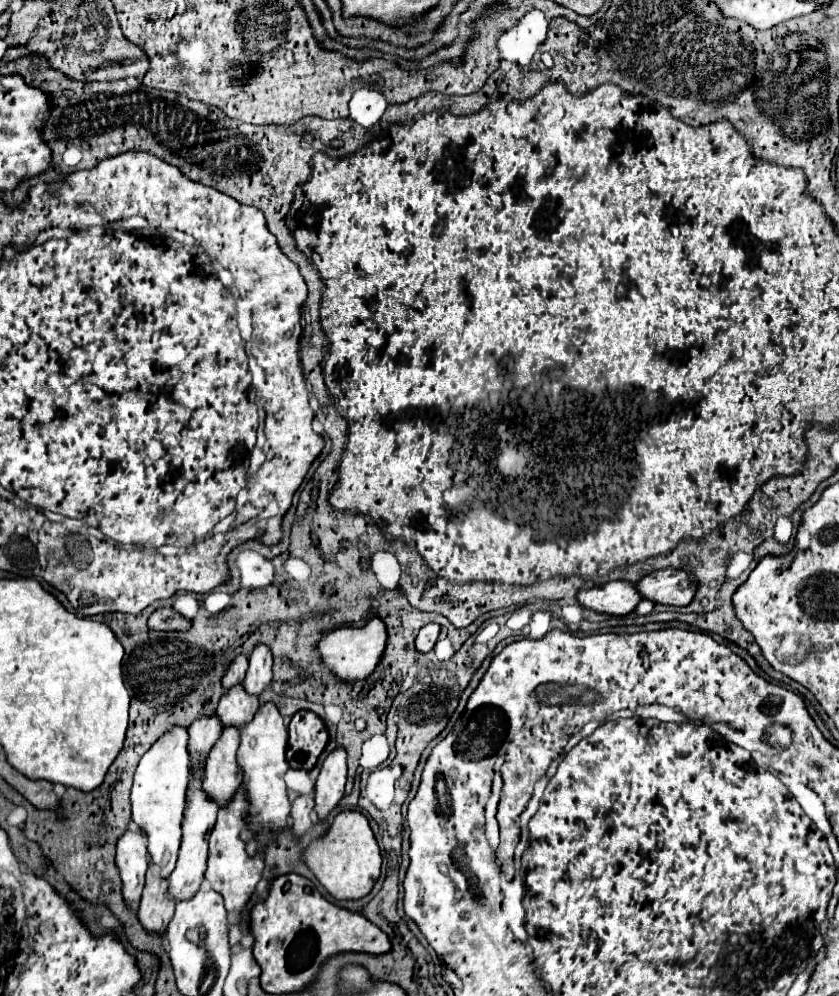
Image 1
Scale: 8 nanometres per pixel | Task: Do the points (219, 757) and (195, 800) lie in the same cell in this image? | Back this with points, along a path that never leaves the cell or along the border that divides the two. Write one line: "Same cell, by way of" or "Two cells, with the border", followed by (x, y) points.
Two cells, with the border (205, 760), (205, 776), (203, 783), (204, 790), (206, 792), (209, 792), (210, 796), (213, 796), (214, 800), (216, 800), (216, 802), (221, 807)

